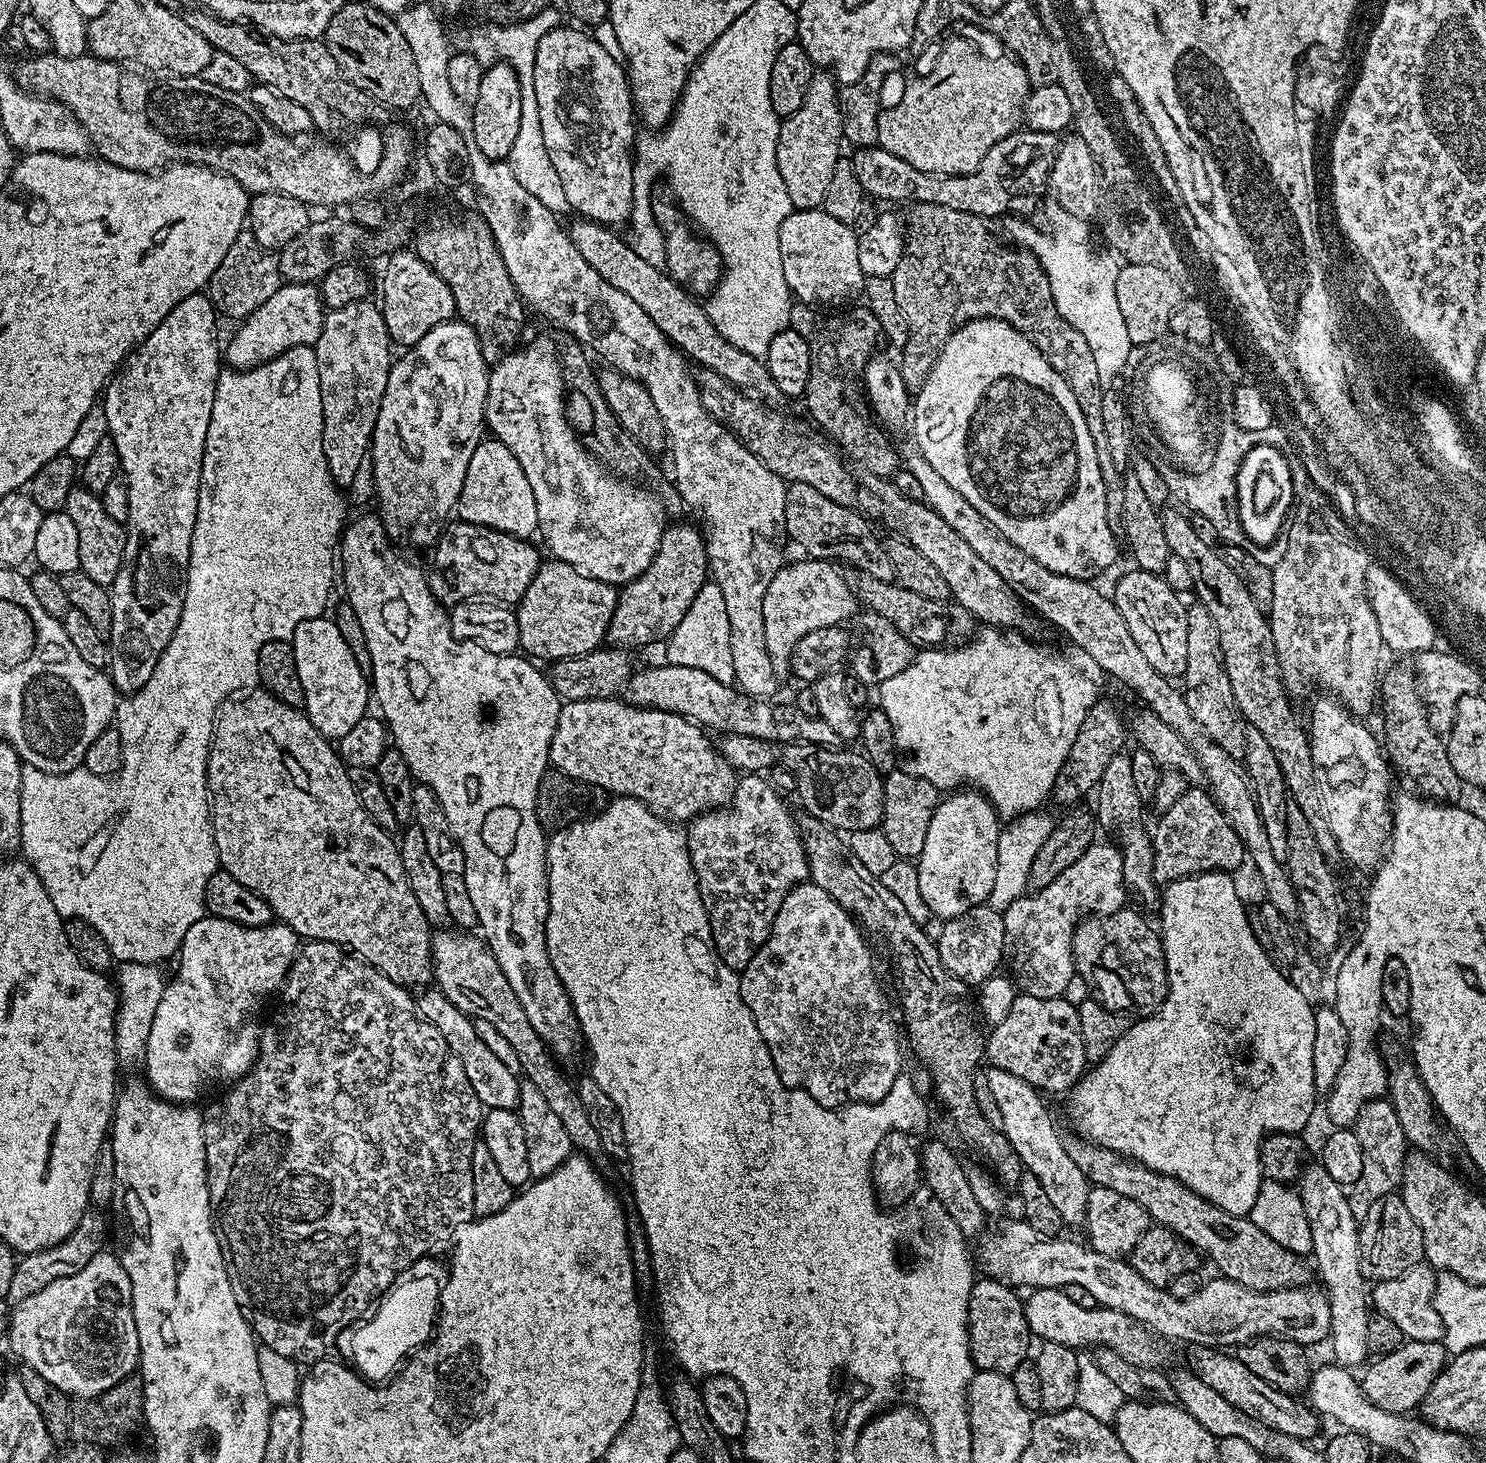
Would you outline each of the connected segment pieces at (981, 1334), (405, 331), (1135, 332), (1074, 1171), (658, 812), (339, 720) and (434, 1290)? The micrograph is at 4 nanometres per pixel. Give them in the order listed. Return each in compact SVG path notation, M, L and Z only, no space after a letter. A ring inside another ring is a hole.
M980 1278L973 1283L968 1303L968 1349L972 1363L982 1372L1002 1372L1011 1374L1019 1364L1030 1356L1028 1340L1030 1333L1024 1300L1016 1297L1011 1287L1001 1280Z
M401 250L387 257L388 265L384 268L384 304L382 311L388 337L393 345L407 350L414 347L434 326L445 324L456 316L454 294L450 294L450 286L442 282L442 278L415 251Z
M1125 263L1122 268L1116 272L1114 294L1118 294L1118 310L1122 310L1126 334L1130 334L1130 342L1134 346L1152 344L1160 335L1168 332L1170 318L1174 318L1181 306L1181 281L1157 266Z
M989 1067L987 1071L986 1081L1002 1114L1004 1137L1010 1146L1014 1146L1021 1165L1038 1178L1042 1190L1046 1190L1050 1203L1054 1205L1054 1210L1058 1210L1065 1225L1083 1225L1090 1185L1082 1170L1078 1170L1078 1166L1071 1161L1070 1154L1066 1154L1064 1140L1056 1133L1056 1126L1044 1106L1045 1097L1034 1086L1022 1082L1022 1078L1006 1074L1006 1070Z
M613 698L611 700L570 700L560 705L558 726L554 730L554 738L550 742L548 759L555 771L560 772L564 776L569 776L572 780L578 780L585 786L599 788L605 793L612 792L608 794L611 794L613 797L632 796L636 800L641 800L655 816L663 816L669 822L691 822L701 812L706 812L713 808L723 808L731 804L738 779L736 769L731 768L724 761L723 756L720 755L714 744L711 744L704 736L707 736L705 729L701 728L699 724L686 719L685 716L678 715L676 712L663 712L657 708L637 708L635 704L629 704L620 698Z
M327 615L298 622L290 643L302 682L303 711L320 736L329 742L339 742L369 711L369 677L358 666L354 654L350 654L350 646L346 646L335 619Z
M427 1256L413 1263L408 1270L409 1276L401 1279L381 1299L370 1322L363 1321L351 1331L351 1363L371 1383L380 1384L389 1379L401 1362L425 1345L433 1335L446 1270L432 1259Z

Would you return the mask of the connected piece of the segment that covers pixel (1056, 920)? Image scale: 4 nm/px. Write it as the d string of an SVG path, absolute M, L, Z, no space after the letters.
M1093 842L1069 869L1041 892L1019 896L1005 908L1004 959L1007 975L1025 996L1063 997L1067 984L1076 975L1072 961L1072 935L1081 920L1105 916L1125 907L1126 885L1122 874L1122 854L1115 843Z

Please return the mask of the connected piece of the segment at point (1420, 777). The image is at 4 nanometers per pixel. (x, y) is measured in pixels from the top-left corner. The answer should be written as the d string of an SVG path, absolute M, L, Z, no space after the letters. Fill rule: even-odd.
M1392 668L1383 673L1378 684L1378 700L1384 703L1384 736L1382 732L1382 747L1390 761L1391 767L1405 780L1407 787L1421 797L1434 800L1438 804L1459 805L1466 791L1464 781L1458 778L1454 766L1450 766L1450 754L1447 743L1442 739L1441 733L1434 731L1428 721L1428 710L1420 699L1420 689L1416 686L1413 673L1403 672L1400 668Z

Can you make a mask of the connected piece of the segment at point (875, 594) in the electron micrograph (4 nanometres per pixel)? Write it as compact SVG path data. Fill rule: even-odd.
M867 574L859 578L861 579L860 588L858 584L859 603L867 611L877 612L889 619L894 628L900 631L912 645L927 646L932 650L940 650L945 646L959 646L973 639L977 631L976 617L970 615L960 604L922 598L914 594L914 590L906 590L898 583L875 580L873 576Z

